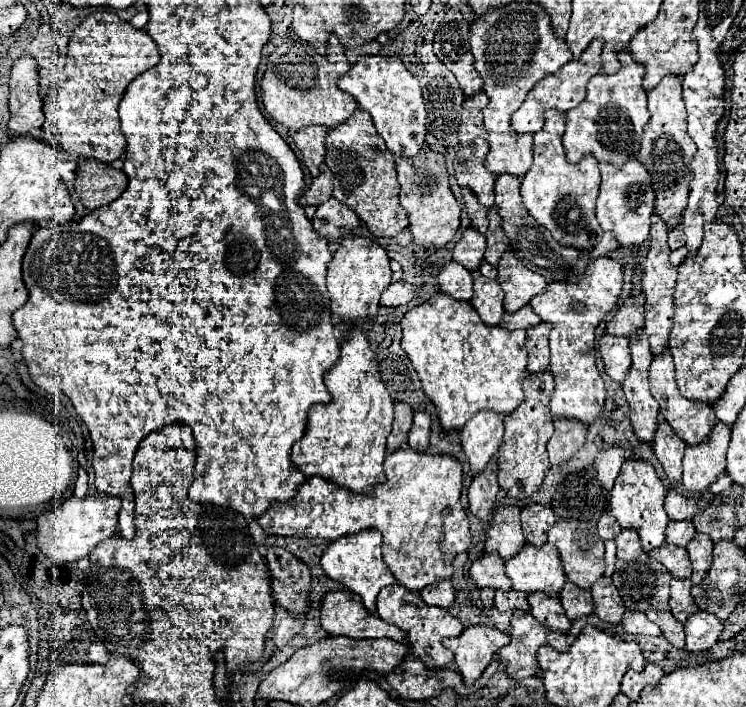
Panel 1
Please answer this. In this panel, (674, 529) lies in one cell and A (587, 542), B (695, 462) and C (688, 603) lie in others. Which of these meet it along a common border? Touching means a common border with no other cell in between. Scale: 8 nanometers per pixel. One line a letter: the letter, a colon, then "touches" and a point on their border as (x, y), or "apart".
A: apart
B: apart
C: apart

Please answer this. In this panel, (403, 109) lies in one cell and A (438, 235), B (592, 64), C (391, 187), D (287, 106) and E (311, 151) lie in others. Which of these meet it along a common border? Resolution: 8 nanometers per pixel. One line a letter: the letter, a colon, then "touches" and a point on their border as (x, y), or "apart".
A: touches (413, 155)
B: apart
C: touches (378, 132)
D: touches (345, 91)
E: apart

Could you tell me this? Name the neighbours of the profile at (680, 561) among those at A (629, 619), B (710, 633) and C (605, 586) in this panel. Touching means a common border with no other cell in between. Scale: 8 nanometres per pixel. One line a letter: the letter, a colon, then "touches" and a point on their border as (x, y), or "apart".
A: apart
B: apart
C: apart

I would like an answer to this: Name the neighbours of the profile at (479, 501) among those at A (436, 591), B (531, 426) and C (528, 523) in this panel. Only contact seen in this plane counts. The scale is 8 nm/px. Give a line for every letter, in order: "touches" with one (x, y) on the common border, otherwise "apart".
A: apart
B: touches (497, 475)
C: apart

